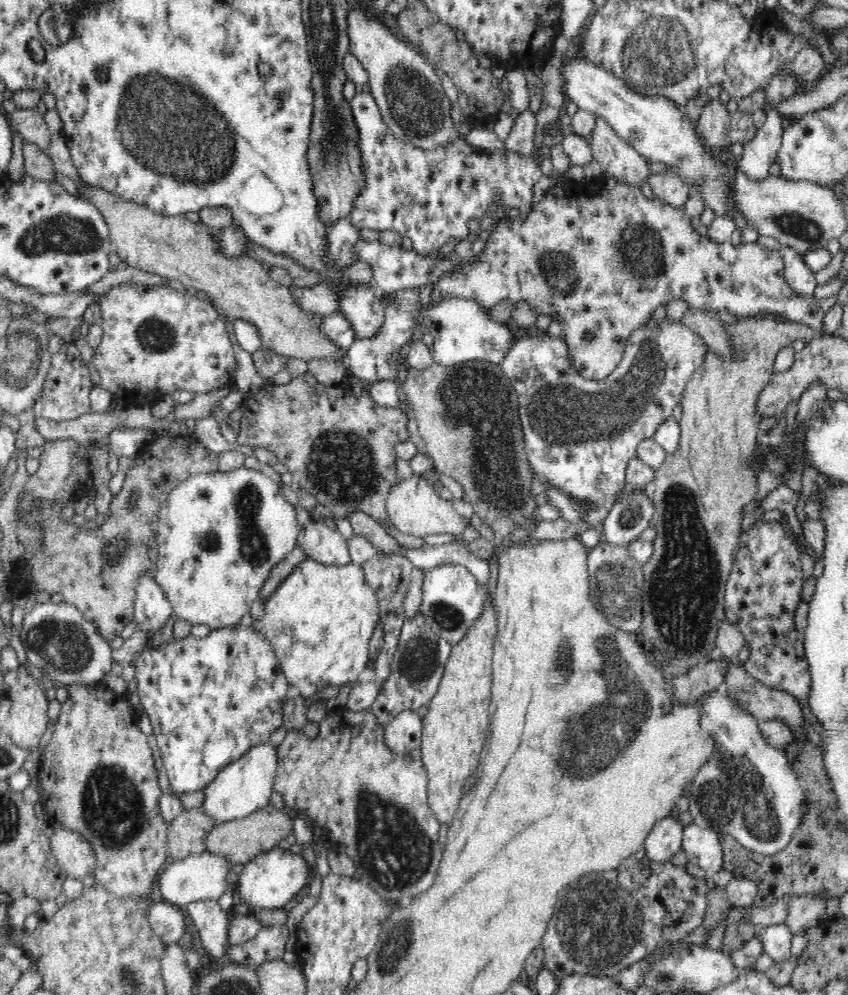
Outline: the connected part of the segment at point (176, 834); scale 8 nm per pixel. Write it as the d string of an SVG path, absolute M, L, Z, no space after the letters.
M205 808L184 809L167 828L167 856L178 861L205 850L205 842L215 823Z

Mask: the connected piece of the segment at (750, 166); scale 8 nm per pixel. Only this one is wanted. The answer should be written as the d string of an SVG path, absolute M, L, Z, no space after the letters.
M770 109L763 126L753 130L749 143L743 148L738 166L748 178L764 180L770 176L770 166L777 161L785 129L783 118L777 109Z

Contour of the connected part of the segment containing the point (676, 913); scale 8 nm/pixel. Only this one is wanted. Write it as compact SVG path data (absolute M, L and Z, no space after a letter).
M634 855L626 857L616 869L580 876L558 896L554 915L541 943L544 968L553 972L558 979L572 974L615 978L624 968L656 951L662 942L682 941L702 926L708 894L706 882L688 874L684 866L672 866L670 861L656 862L650 858L638 862Z

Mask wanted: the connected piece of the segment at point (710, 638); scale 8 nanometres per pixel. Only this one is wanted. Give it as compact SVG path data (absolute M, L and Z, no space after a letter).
M773 315L770 317L758 319L746 316L737 323L723 323L734 356L724 357L707 348L702 364L693 371L681 397L678 451L666 456L662 466L655 470L654 480L650 484L649 493L655 508L653 518L656 520L656 537L652 558L642 566L646 582L642 590L644 620L639 636L648 647L660 648L661 652L668 652L673 657L663 670L669 677L685 675L697 666L699 660L706 658L715 661L723 657L715 640L720 622L725 619L726 580L730 576L734 554L743 533L740 525L742 508L754 501L758 492L756 472L746 467L750 456L755 456L756 436L764 422L757 415L758 398L775 372L773 366L778 351L790 346L794 340L803 340L808 344L815 336L811 326L786 322Z

